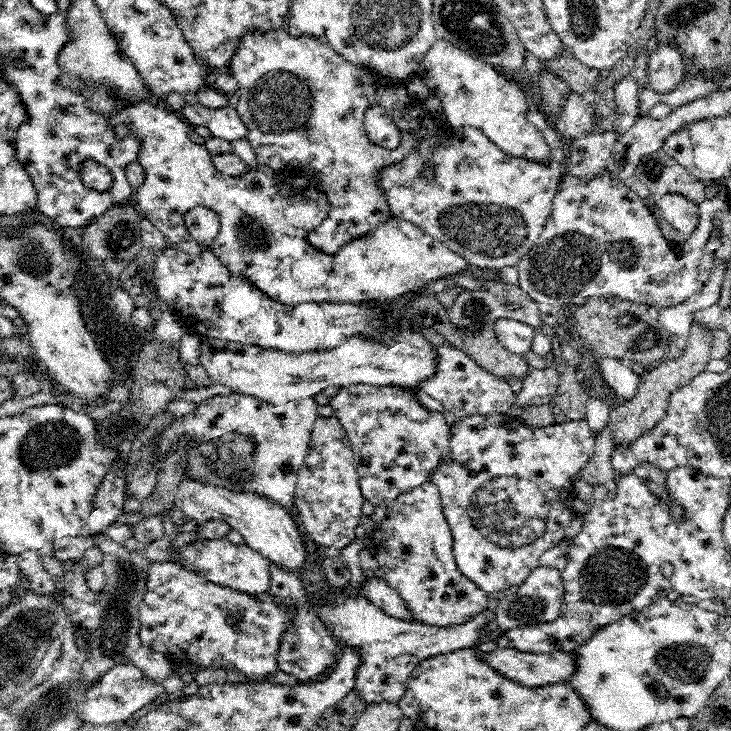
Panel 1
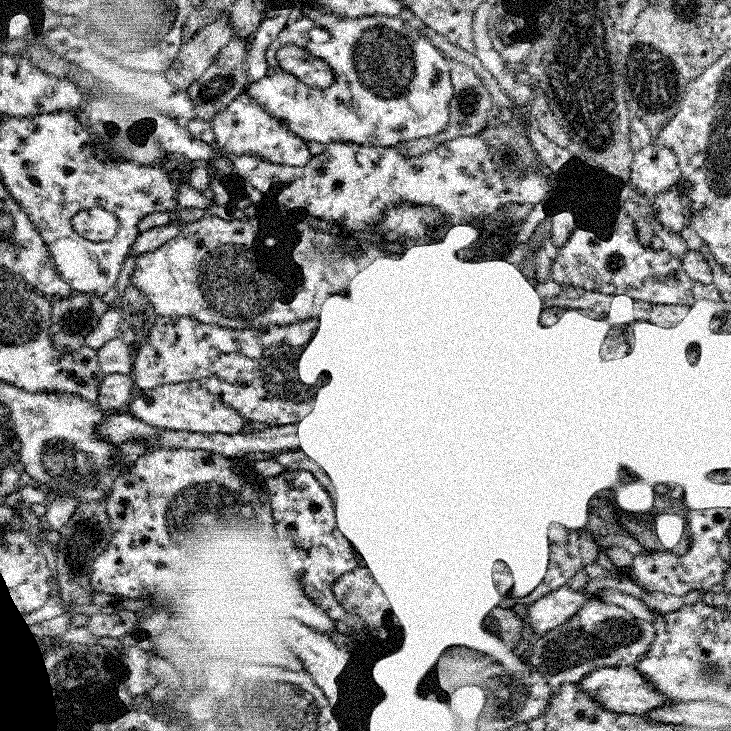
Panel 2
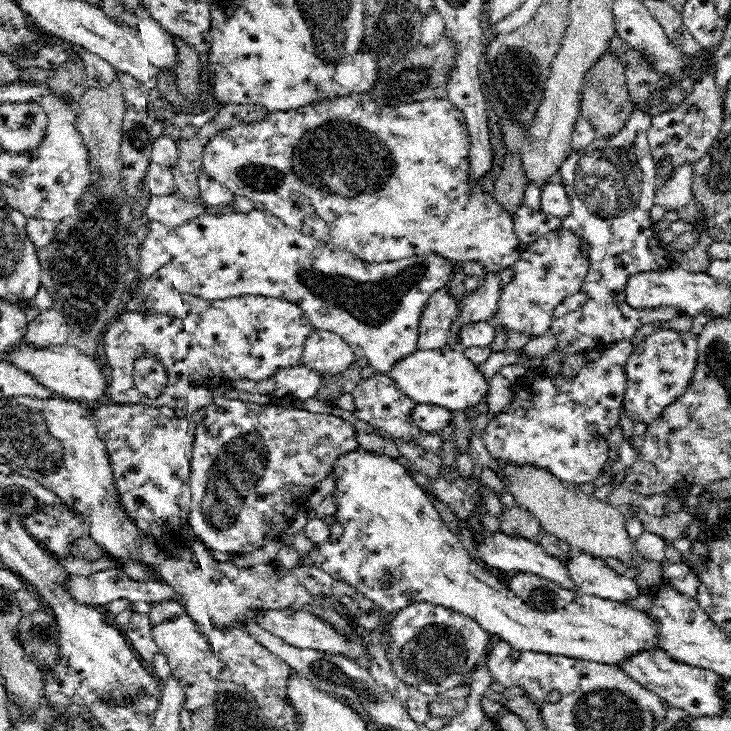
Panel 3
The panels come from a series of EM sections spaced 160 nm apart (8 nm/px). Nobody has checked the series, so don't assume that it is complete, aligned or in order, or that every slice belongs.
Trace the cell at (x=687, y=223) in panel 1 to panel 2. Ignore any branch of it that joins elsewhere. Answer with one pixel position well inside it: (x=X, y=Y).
(x=654, y=170)

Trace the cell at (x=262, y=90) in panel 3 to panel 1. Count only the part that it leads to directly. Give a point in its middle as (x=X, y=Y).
(x=475, y=95)

